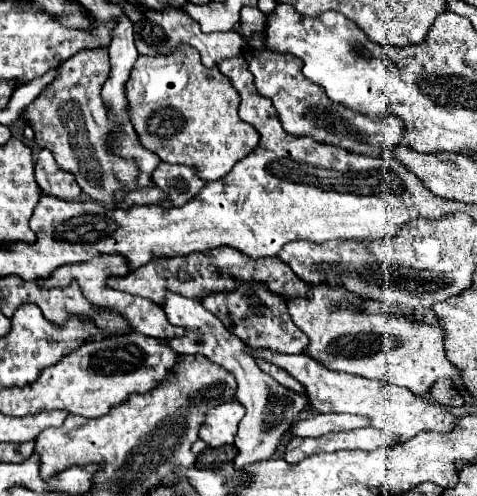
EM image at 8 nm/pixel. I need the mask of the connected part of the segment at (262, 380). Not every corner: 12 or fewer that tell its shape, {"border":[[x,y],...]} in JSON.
{"border":[[169,293],[163,311],[183,337],[237,379],[247,409],[235,467],[271,459],[309,403],[257,367],[197,299]]}

